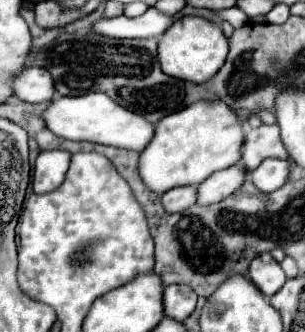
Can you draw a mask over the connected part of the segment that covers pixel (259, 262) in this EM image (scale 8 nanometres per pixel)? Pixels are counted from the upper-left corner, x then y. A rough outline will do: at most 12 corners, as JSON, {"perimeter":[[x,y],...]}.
{"perimeter":[[269,253],[251,261],[247,277],[265,297],[287,281]]}

